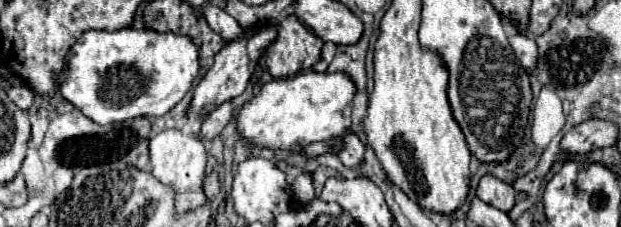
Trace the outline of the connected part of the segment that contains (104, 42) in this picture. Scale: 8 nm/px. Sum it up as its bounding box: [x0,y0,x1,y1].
[59,27,199,125]

